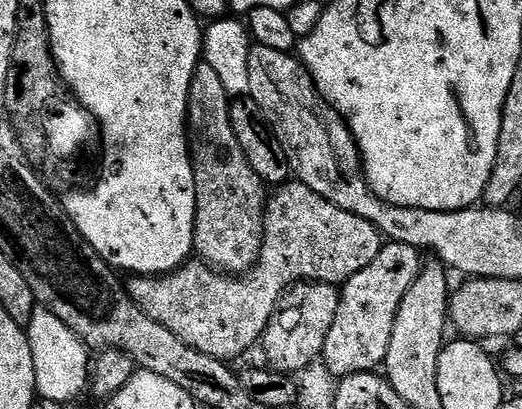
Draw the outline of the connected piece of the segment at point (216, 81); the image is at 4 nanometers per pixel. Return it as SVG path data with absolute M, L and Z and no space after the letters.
M207 64L197 66L193 76L193 91L189 94L189 120L187 136L193 158L193 174L197 188L197 210L195 211L195 235L193 248L204 264L226 274L240 275L249 272L261 260L263 244L263 218L267 204L265 181L247 163L239 139L235 139L235 127L231 123L231 98L227 87L223 87L219 74Z

